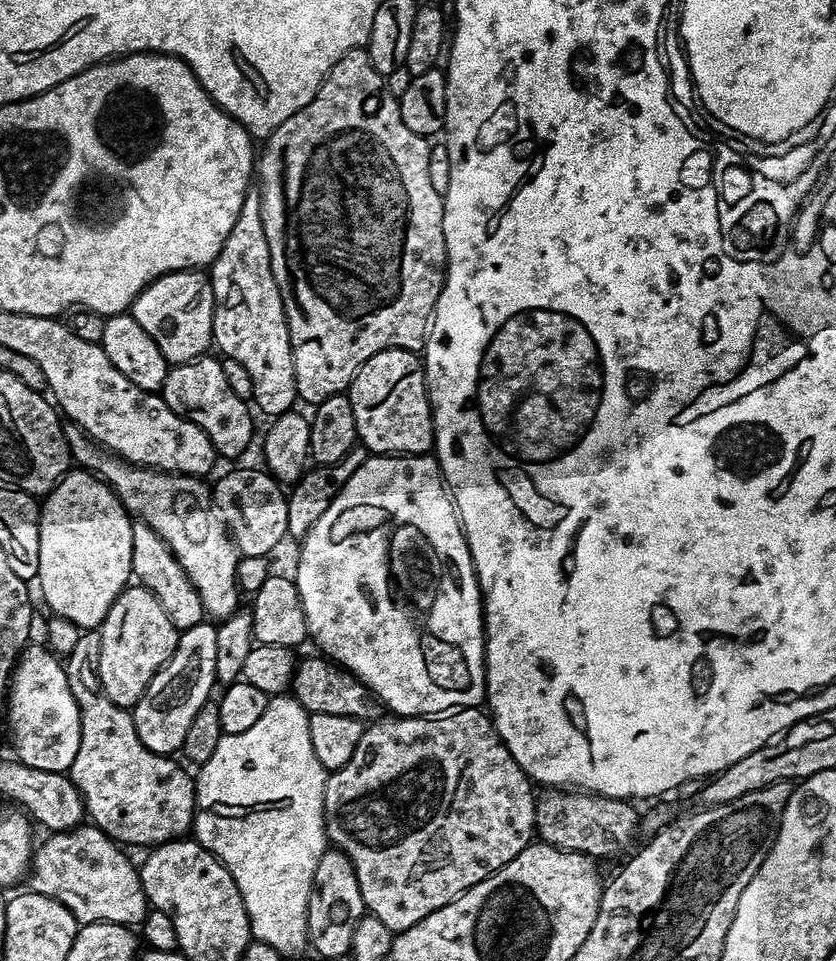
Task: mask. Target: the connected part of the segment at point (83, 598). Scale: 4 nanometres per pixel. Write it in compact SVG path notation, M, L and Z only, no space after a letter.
M69 470L65 472L64 479L43 497L40 504L40 537L38 538L38 585L40 584L40 592L44 595L44 600L48 603L47 611L54 616L61 616L70 622L74 622L81 630L96 630L106 618L106 614L110 610L110 606L114 606L114 602L118 598L118 594L123 588L129 587L132 575L132 526L134 520L128 511L124 508L124 504L116 497L115 492L100 479L99 476L87 470Z

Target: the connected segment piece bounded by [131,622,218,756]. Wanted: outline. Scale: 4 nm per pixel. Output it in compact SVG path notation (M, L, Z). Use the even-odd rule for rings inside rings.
M205 622L190 626L190 630L180 632L174 654L154 674L150 686L142 694L136 707L131 709L134 730L142 738L142 746L154 750L159 756L172 756L183 749L186 734L190 731L190 722L194 714L213 695L212 687L217 687L214 657L218 654L218 634L216 624Z

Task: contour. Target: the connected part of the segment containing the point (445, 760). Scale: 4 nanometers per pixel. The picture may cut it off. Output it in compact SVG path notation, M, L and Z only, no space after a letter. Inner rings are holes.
M479 707L458 708L447 714L437 714L434 716L397 716L392 714L387 718L381 718L375 722L369 723L367 727L365 727L362 738L358 738L358 746L354 746L354 755L350 758L350 762L346 762L346 766L342 766L338 771L331 773L328 781L324 783L324 831L327 839L331 841L331 843L333 840L333 842L336 843L333 845L335 845L339 851L347 854L350 858L350 862L358 874L358 886L362 890L362 902L364 903L365 909L367 909L371 916L378 918L378 922L382 922L382 926L386 926L395 934L410 930L410 926L422 922L422 918L434 914L434 910L446 906L451 900L458 898L466 890L470 890L470 886L482 882L490 874L494 874L502 866L506 866L506 862L510 862L523 848L526 848L529 844L533 843L536 830L536 801L538 796L537 793L532 793L532 788L534 789L533 781L528 779L528 775L524 773L522 766L518 766L518 762L514 762L510 750L506 750L502 738L496 733L496 728L492 724L492 717L487 711L481 710Z

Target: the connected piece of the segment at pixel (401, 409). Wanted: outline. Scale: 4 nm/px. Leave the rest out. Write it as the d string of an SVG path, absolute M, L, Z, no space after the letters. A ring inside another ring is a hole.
M387 348L370 358L358 370L348 388L347 396L354 406L354 422L359 443L372 454L428 454L434 448L432 407L428 401L428 384L424 380L421 357L405 348Z

